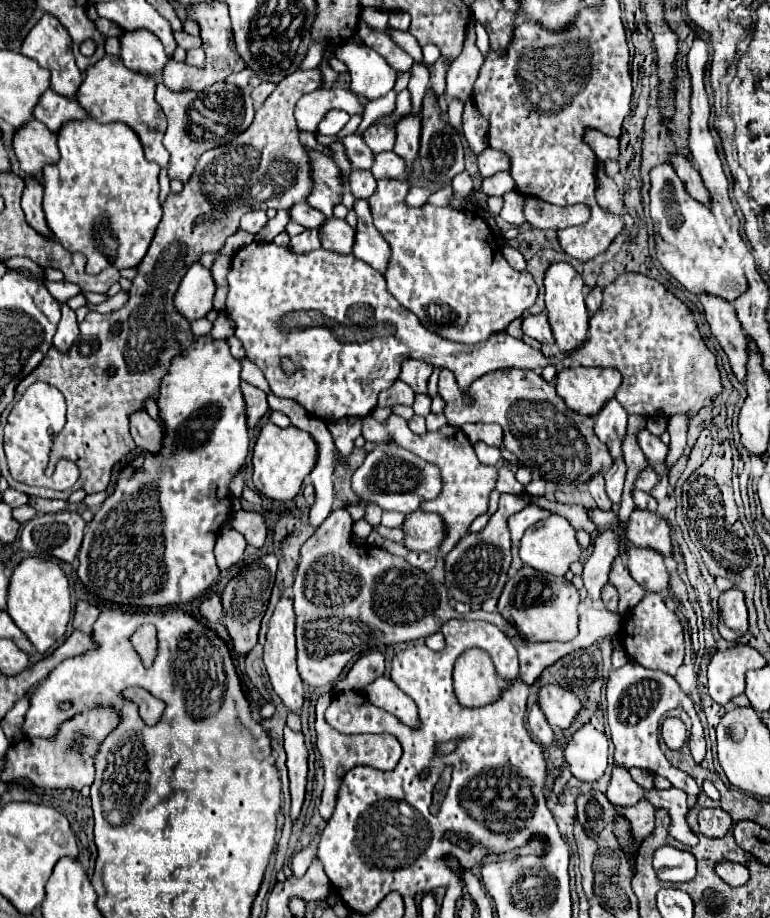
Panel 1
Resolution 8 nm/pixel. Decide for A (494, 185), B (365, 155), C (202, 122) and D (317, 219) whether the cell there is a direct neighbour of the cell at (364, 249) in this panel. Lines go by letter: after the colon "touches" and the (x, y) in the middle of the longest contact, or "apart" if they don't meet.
A: apart
B: apart
C: apart
D: apart

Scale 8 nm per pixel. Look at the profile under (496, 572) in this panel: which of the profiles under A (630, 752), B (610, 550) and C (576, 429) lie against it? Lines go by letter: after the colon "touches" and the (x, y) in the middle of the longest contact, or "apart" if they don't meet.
A: apart
B: apart
C: apart

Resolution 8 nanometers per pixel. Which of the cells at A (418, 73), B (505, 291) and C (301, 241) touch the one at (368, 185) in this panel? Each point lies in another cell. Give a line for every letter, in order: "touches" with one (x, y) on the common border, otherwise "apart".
A: apart
B: touches (374, 191)
C: apart

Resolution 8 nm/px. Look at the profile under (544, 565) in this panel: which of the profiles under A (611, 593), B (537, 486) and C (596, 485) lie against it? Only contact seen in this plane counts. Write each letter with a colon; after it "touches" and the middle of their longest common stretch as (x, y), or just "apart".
A: apart
B: apart
C: apart

